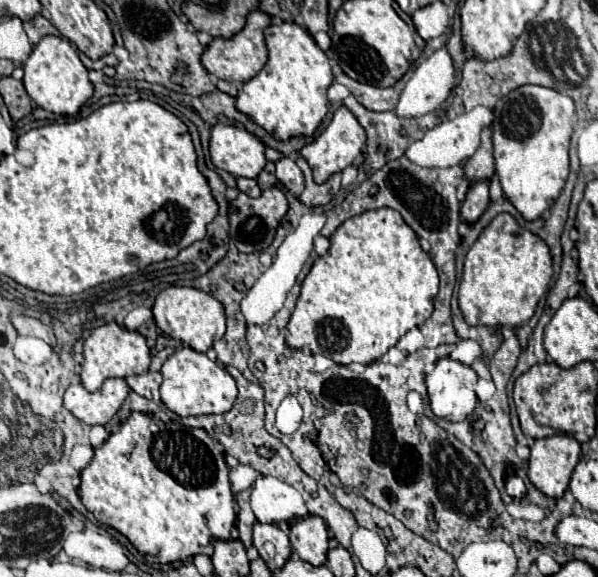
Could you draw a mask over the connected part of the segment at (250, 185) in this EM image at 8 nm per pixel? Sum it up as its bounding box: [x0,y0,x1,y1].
[236,177,262,197]

